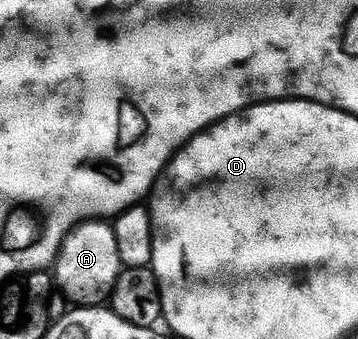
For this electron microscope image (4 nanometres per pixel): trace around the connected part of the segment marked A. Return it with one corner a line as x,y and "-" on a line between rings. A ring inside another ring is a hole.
106,220
81,222
62,242
57,259
52,267
52,275
58,281
57,289
66,297
67,303
75,307
101,306
109,303
116,280
124,267
120,260
120,250
116,248
113,225

